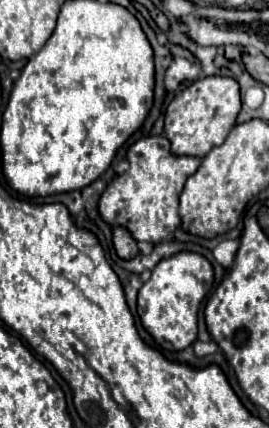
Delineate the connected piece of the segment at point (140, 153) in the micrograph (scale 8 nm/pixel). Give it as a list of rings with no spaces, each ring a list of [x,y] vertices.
[[[147,136],[141,138],[139,142],[135,142],[129,150],[127,150],[127,160],[129,160],[129,170],[123,172],[121,176],[113,178],[105,192],[99,198],[99,214],[101,220],[109,226],[125,226],[133,238],[137,242],[149,242],[149,244],[157,244],[161,242],[165,236],[169,236],[171,232],[175,232],[175,228],[179,226],[179,194],[185,186],[185,180],[199,168],[201,160],[193,158],[193,156],[173,156],[169,152],[169,140],[165,136]]]

